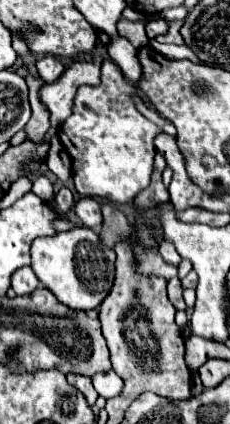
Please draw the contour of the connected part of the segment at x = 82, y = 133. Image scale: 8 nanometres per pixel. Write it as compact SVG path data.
M103 61L99 87L79 87L73 115L57 131L65 151L73 159L71 171L79 195L105 197L117 205L125 205L149 185L155 157L153 137L161 129L137 111L131 101L133 93L137 93L135 85L121 75L113 61Z

